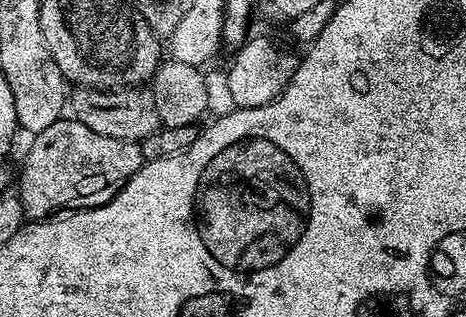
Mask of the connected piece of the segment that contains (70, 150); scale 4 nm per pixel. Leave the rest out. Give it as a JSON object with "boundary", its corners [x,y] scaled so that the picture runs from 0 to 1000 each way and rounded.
{"boundary":[[[131,369],[114,394],[105,394],[105,407],[73,416],[69,438],[75,442],[49,502],[36,593],[52,681],[67,697],[99,691],[137,659],[225,647],[307,530],[311,511],[296,451],[260,445],[251,432],[217,432],[217,420],[200,420],[191,394],[174,394],[174,382],[159,369]]]}

